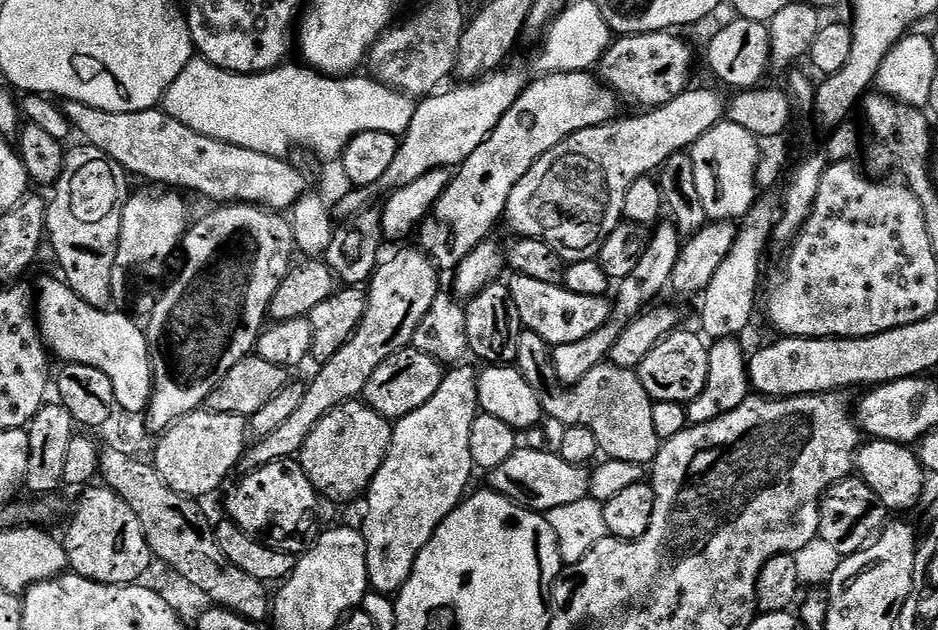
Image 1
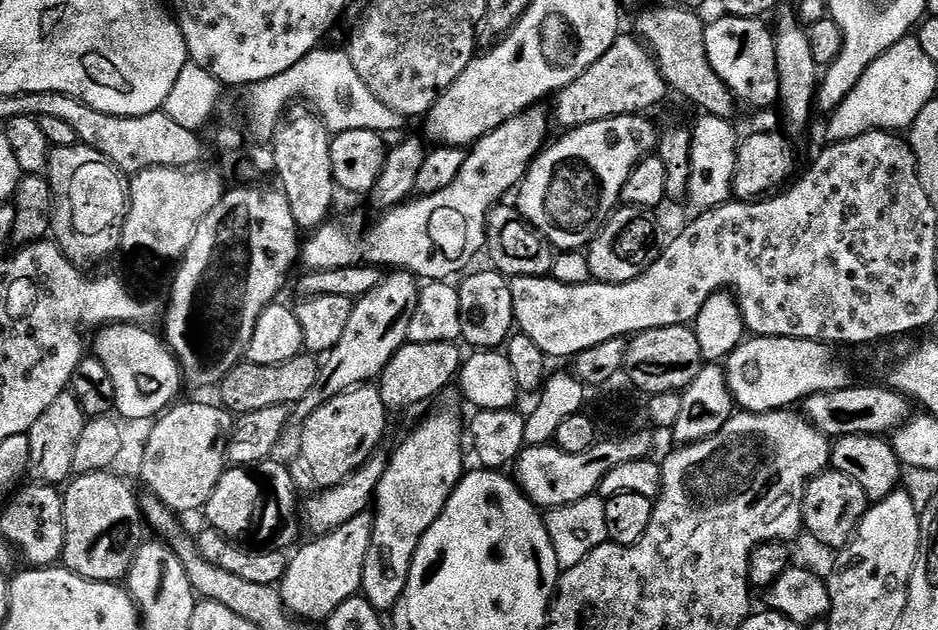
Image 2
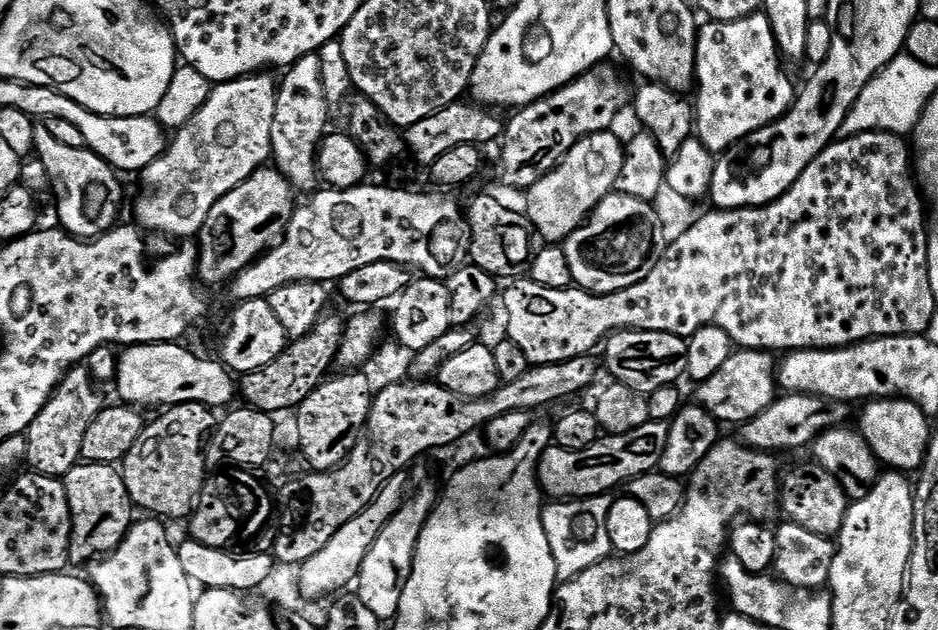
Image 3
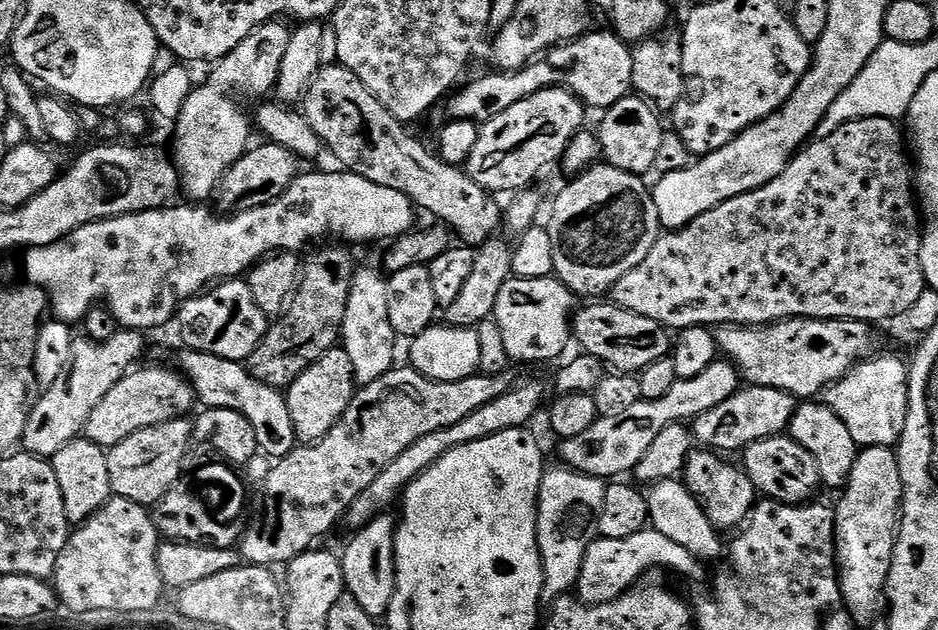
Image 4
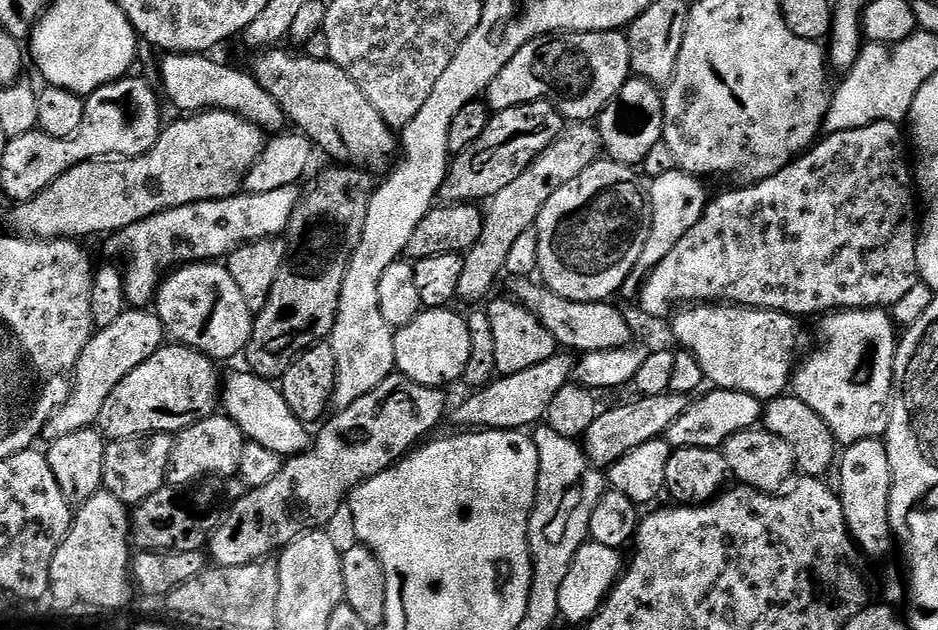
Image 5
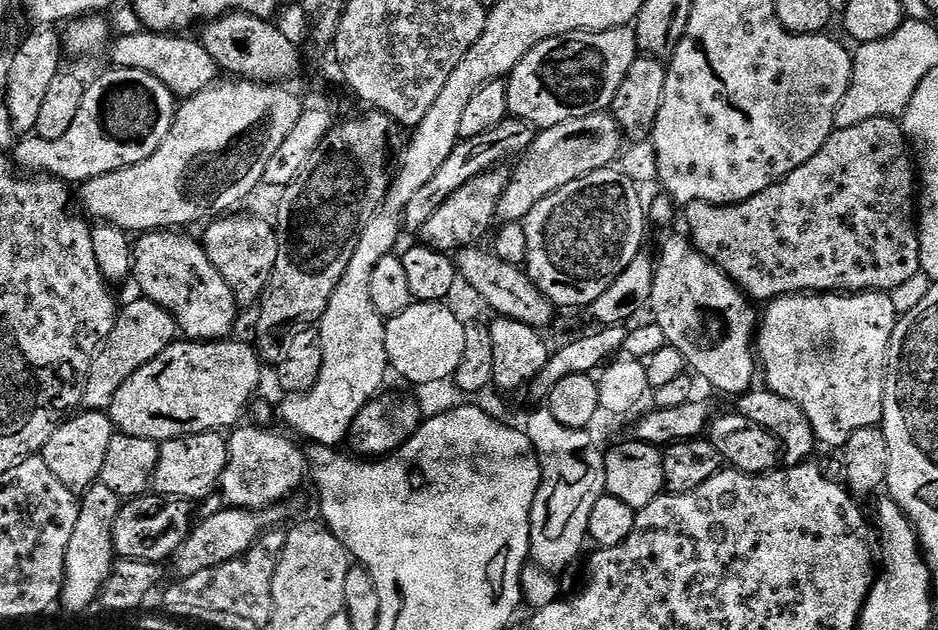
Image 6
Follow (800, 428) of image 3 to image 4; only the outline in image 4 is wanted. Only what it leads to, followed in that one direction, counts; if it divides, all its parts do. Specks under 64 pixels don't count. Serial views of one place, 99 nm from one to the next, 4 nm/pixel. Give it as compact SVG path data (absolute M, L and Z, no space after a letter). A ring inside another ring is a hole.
M745 387L726 402L716 406L714 410L696 417L695 443L717 454L736 451L739 453L759 440L769 440L771 436L781 435L791 425L797 407L797 397L791 396L789 392L773 388Z

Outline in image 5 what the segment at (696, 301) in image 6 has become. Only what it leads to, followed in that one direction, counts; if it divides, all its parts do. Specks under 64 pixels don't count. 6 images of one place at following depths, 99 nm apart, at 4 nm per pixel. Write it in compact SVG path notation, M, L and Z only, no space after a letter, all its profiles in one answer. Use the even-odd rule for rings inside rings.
M701 302L681 307L670 323L679 347L691 352L698 366L702 366L702 374L709 385L750 394L762 402L789 391L798 360L796 347L800 344L801 321L797 317L769 308Z

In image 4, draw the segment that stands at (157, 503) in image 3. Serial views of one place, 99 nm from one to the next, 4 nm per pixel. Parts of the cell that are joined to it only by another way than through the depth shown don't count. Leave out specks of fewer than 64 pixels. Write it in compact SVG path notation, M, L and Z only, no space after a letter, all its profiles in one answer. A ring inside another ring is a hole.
M185 418L142 430L111 448L108 452L108 469L113 493L135 504L153 506L158 503L179 482L192 440L194 424L191 419Z

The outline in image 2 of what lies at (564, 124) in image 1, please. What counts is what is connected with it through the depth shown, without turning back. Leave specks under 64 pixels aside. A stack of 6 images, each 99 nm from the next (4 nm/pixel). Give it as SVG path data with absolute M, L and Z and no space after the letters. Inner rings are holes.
M540 106L527 108L494 131L487 132L471 145L458 178L454 178L446 190L438 190L432 196L412 198L381 211L372 229L364 228L360 220L332 218L321 224L309 235L312 236L309 240L307 237L303 241L303 267L317 272L355 264L389 264L389 269L411 272L424 282L451 281L455 272L463 273L479 252L481 255L489 210L497 207L503 201L500 199L519 185L532 161L545 147L549 139L550 116L542 109Z

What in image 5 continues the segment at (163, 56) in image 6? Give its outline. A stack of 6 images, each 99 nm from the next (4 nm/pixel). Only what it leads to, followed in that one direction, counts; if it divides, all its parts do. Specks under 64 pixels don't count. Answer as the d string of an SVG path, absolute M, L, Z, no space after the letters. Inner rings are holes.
M169 52L163 58L165 60L160 64L160 80L164 83L165 92L163 95L168 95L173 106L181 108L181 113L195 114L205 110L233 112L243 120L258 125L265 133L280 134L285 131L284 112L249 71L239 72L228 64L211 60L211 55L195 52Z

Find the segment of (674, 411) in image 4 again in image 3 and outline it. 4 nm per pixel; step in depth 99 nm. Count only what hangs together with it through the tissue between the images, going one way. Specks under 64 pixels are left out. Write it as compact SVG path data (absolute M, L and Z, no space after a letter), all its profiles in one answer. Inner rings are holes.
M745 348L743 350L736 350L733 351L732 356L730 358L726 358L726 362L722 365L722 370L718 370L718 374L714 374L708 380L699 381L698 387L700 388L696 392L695 399L699 401L705 410L711 416L715 416L717 421L725 422L724 420L729 420L730 423L736 424L736 426L743 426L747 420L753 420L758 414L762 414L762 410L766 410L772 405L772 401L777 399L778 396L778 364L777 361L774 359L772 361L773 353L768 350L757 350L755 348ZM649 422L641 428L620 435L601 435L586 450L566 450L549 446L540 455L538 479L543 495L553 501L584 500L587 496L603 496L611 488L627 485L635 476L645 476L659 469L660 459L668 444L668 424Z

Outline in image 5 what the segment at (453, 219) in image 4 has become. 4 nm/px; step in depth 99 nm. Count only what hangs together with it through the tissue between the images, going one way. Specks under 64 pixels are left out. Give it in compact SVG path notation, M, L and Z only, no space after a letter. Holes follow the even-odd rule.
M276 46L271 50L261 51L257 55L260 57L257 58L256 65L251 66L250 72L266 90L266 94L270 94L270 98L274 98L274 102L278 102L285 117L291 123L293 120L297 124L293 125L307 136L319 151L321 148L326 155L338 159L335 161L347 161L344 159L349 156L352 159L349 161L361 170L384 167L387 169L393 163L392 155L395 152L397 155L398 136L394 129L384 121L382 114L378 114L378 110L374 110L374 106L370 106L370 100L366 98L366 94L362 94L362 90L358 90L356 83L331 60L316 60L305 54L291 56L290 53L283 52L282 49L283 47Z

